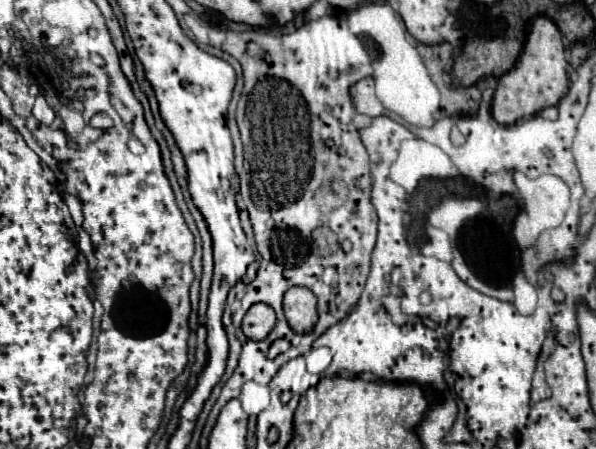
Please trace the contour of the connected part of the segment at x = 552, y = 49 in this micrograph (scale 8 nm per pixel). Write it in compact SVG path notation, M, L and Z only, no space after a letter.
M544 16L534 18L520 60L516 62L516 68L504 74L498 82L498 90L492 102L492 116L500 124L514 124L516 120L538 114L542 108L556 106L566 92L568 92L568 72L560 32L552 20Z

